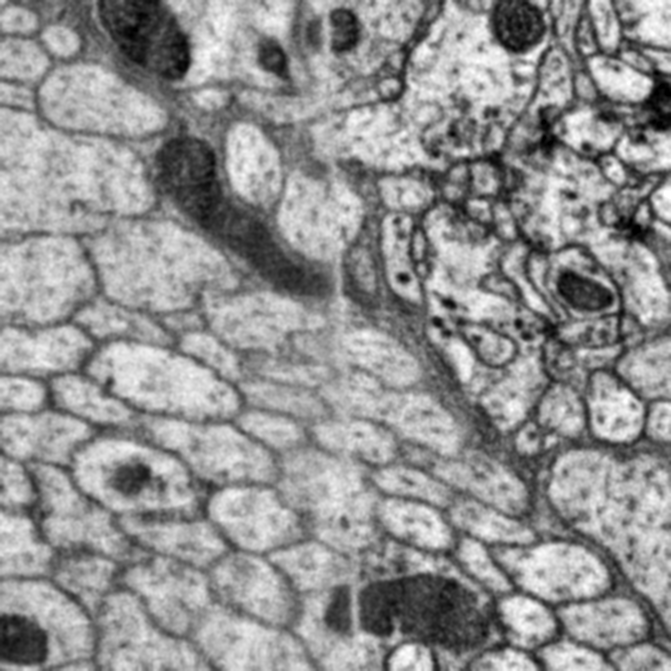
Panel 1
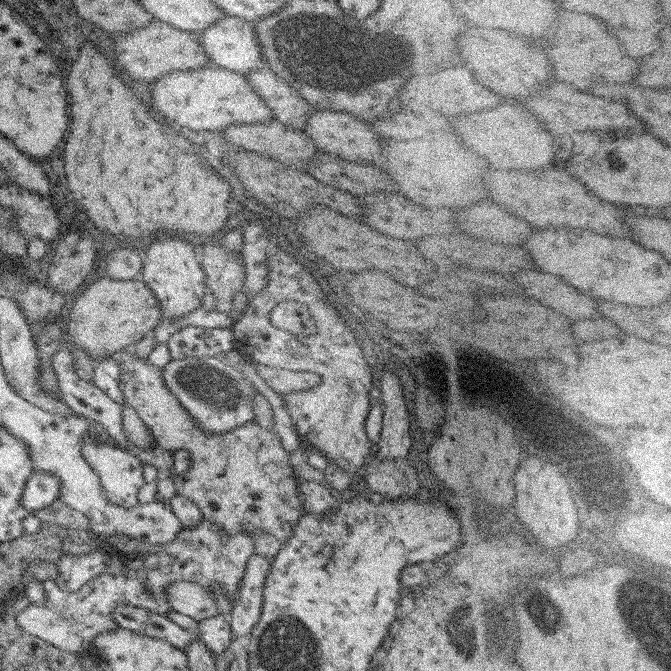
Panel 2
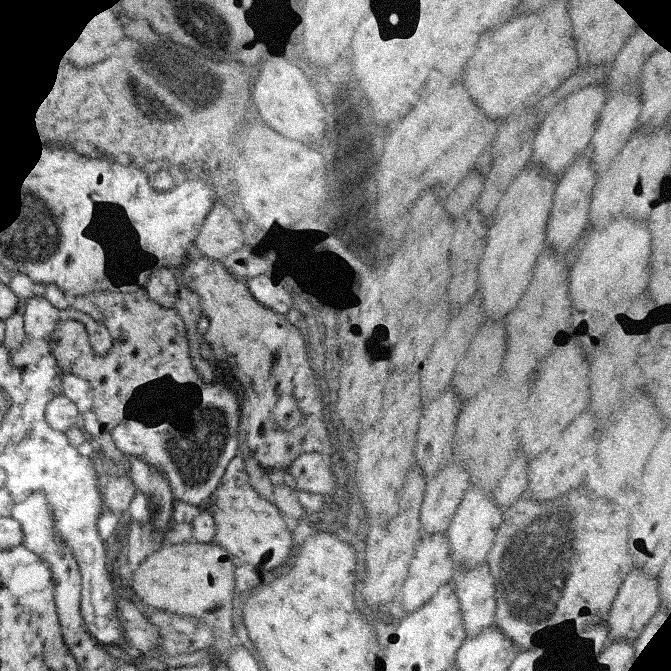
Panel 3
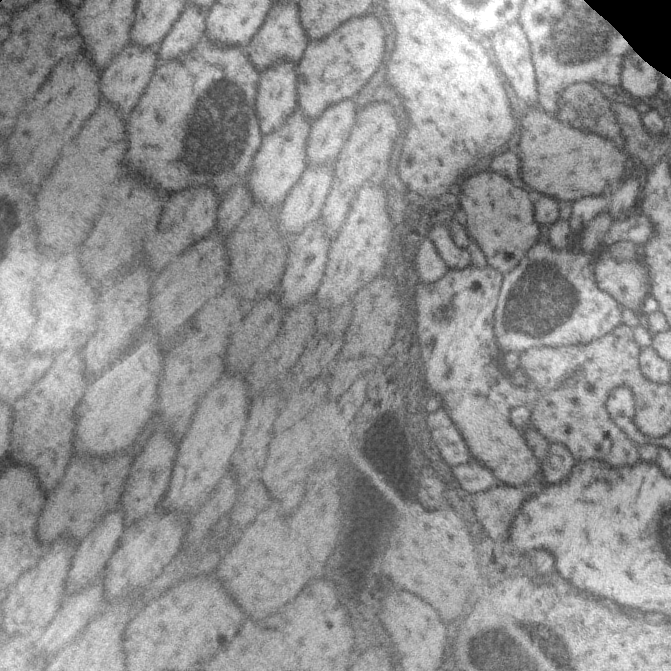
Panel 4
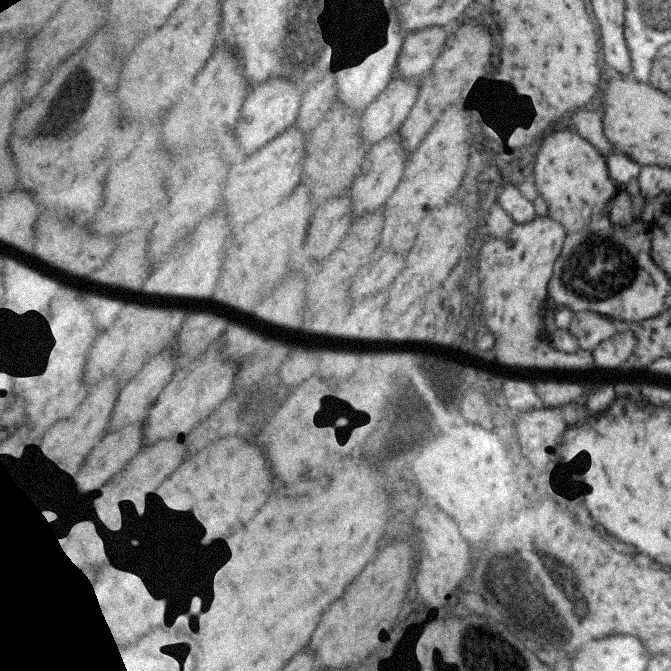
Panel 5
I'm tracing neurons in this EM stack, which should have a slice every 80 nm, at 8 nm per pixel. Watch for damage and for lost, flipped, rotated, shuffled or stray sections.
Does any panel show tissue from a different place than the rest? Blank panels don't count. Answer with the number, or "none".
none

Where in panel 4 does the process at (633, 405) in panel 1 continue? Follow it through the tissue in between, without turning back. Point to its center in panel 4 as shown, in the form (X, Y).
(500, 217)

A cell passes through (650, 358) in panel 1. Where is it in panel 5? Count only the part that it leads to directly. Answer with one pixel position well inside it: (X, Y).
(650, 127)

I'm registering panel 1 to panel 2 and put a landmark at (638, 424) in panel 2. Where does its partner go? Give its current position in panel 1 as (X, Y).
(156, 225)

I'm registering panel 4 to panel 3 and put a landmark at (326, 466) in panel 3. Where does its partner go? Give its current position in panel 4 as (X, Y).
(409, 260)

